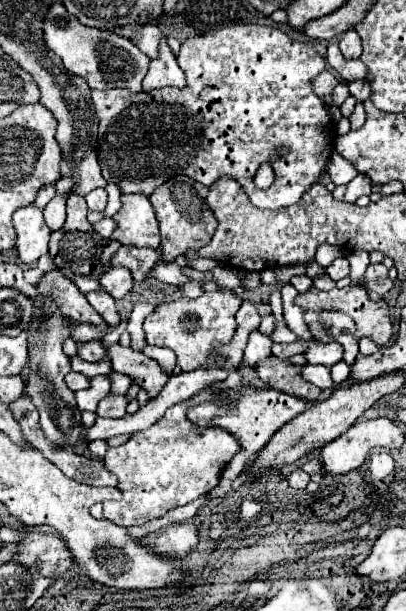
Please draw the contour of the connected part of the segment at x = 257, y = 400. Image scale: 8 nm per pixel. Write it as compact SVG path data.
M248 387L248 391L224 389L224 393L230 395L232 399L238 399L238 403L232 405L232 407L226 407L226 405L218 407L216 403L206 403L206 405L198 405L198 407L194 407L194 409L188 411L188 417L190 417L196 425L200 425L200 427L218 425L218 427L230 431L232 435L236 435L236 439L238 439L240 445L242 445L242 453L238 453L238 455L228 463L228 467L226 467L224 473L222 473L220 483L218 483L216 489L210 493L210 495L214 495L214 497L220 497L220 495L224 495L224 493L230 489L232 481L242 473L246 461L250 461L250 457L252 457L256 451L260 451L260 449L270 441L270 437L272 437L284 423L288 423L288 421L294 419L296 415L304 413L306 407L314 405L314 403L310 403L310 401L306 401L306 399L302 399L302 397L294 397L294 395L290 395L290 393L282 393L282 391L274 391L274 389L252 389L252 387Z

